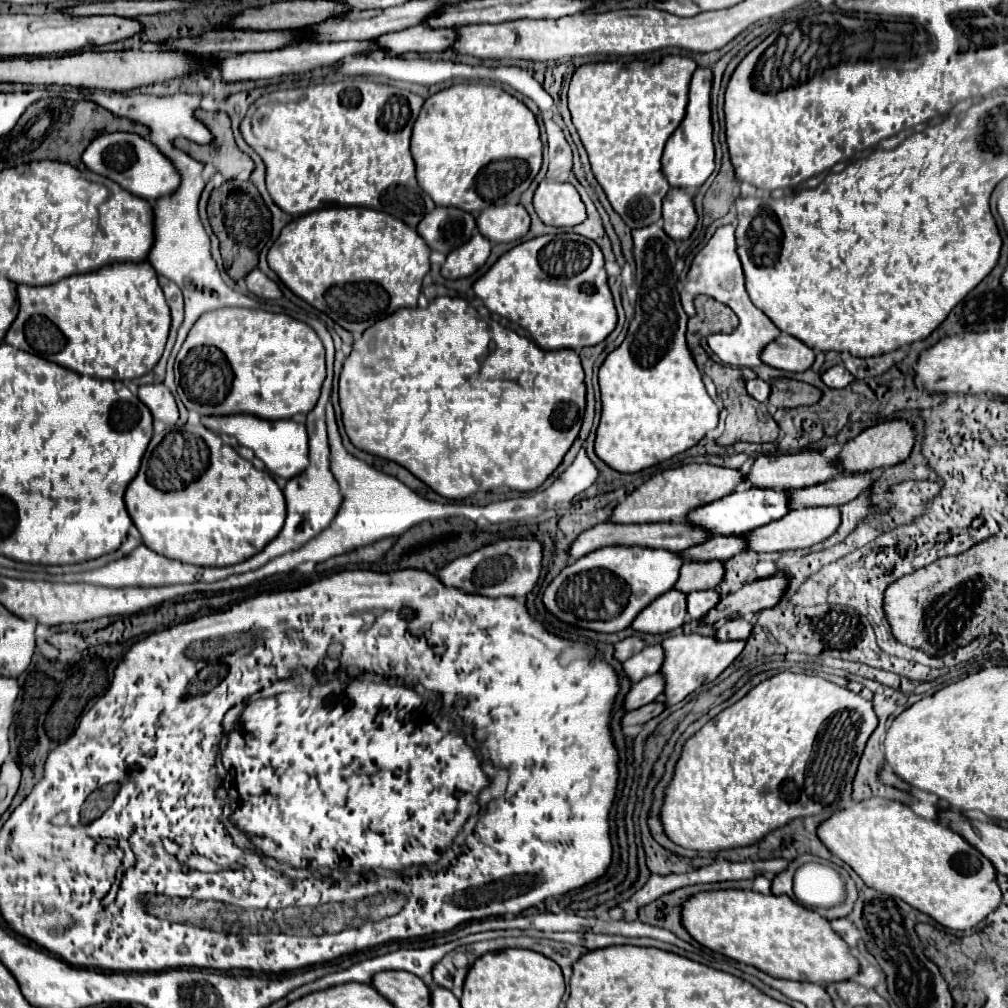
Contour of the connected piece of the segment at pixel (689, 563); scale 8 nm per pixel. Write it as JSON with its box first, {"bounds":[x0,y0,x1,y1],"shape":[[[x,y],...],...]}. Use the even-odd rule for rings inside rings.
{"bounds":[674,559,726,593],"shape":[[[686,559],[674,587],[678,587],[678,591],[684,591],[684,593],[714,589],[724,579],[724,573],[726,573],[726,569],[724,569],[722,561],[716,561],[716,559],[714,561]]]}

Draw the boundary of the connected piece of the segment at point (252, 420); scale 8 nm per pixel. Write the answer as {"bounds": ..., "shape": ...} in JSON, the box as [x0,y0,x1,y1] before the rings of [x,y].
{"bounds":[202,415,308,479],"shape":[[[206,415],[202,417],[202,425],[210,431],[222,435],[232,435],[240,445],[250,447],[254,455],[266,465],[266,469],[284,479],[292,479],[300,475],[308,467],[308,431],[304,423],[296,423],[292,419],[282,421],[264,421],[252,415]]]}

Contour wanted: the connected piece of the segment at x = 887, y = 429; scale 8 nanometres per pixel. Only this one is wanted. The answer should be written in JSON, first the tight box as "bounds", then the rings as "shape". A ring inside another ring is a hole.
{"bounds":[838,419,916,471],"shape":[[[904,419],[884,421],[862,431],[856,439],[848,441],[844,445],[844,451],[838,455],[838,463],[844,467],[844,471],[874,471],[904,461],[910,455],[914,443],[916,443],[916,429],[912,427],[912,423]]]}

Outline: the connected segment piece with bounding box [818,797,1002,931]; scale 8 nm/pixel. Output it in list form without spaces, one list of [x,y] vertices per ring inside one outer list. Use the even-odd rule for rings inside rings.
[[[868,799],[832,815],[818,827],[830,851],[848,863],[864,883],[900,897],[914,909],[950,929],[972,929],[1002,901],[996,869],[962,835],[938,821],[916,815],[908,805],[892,799]]]

